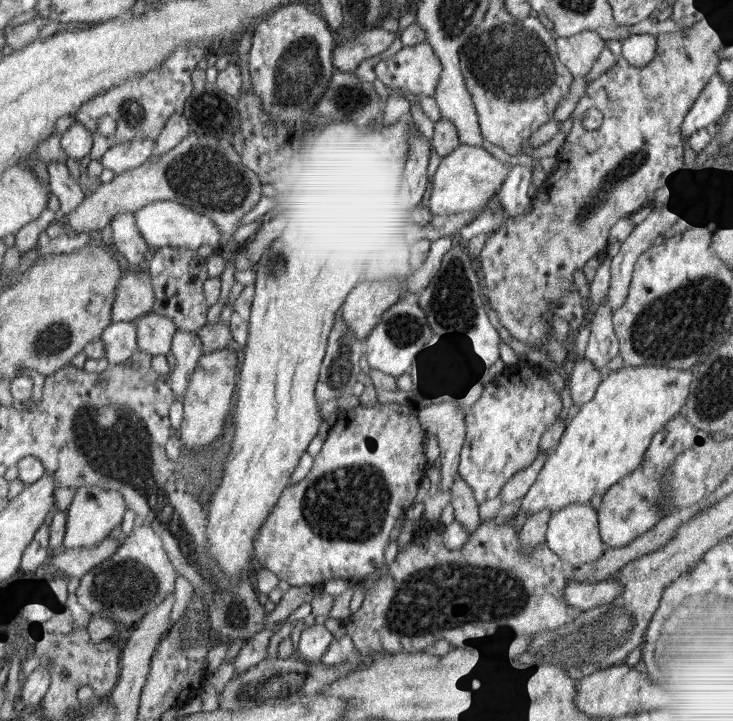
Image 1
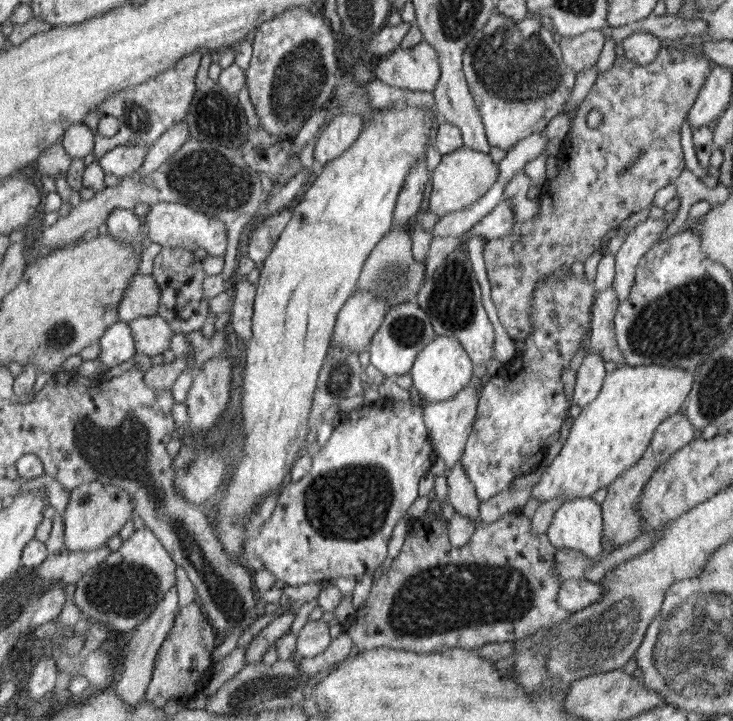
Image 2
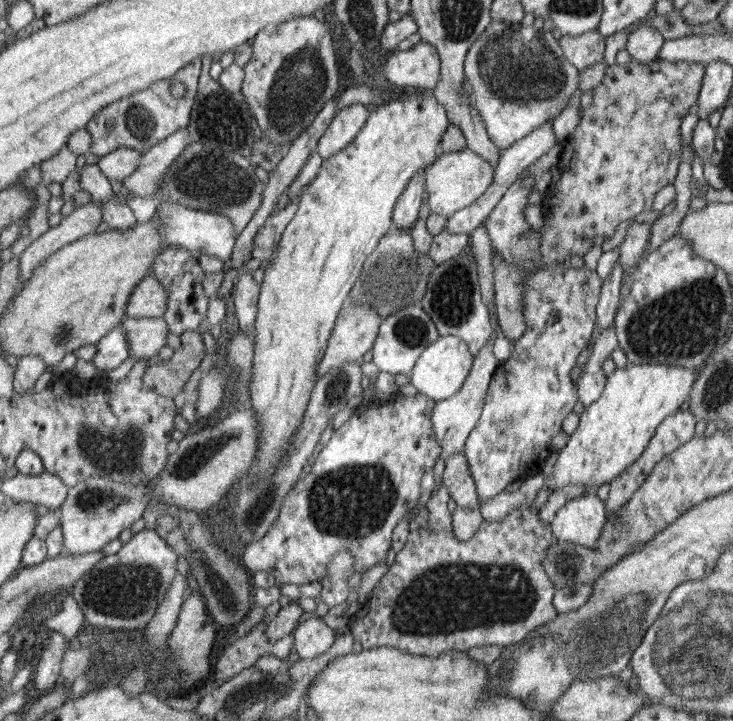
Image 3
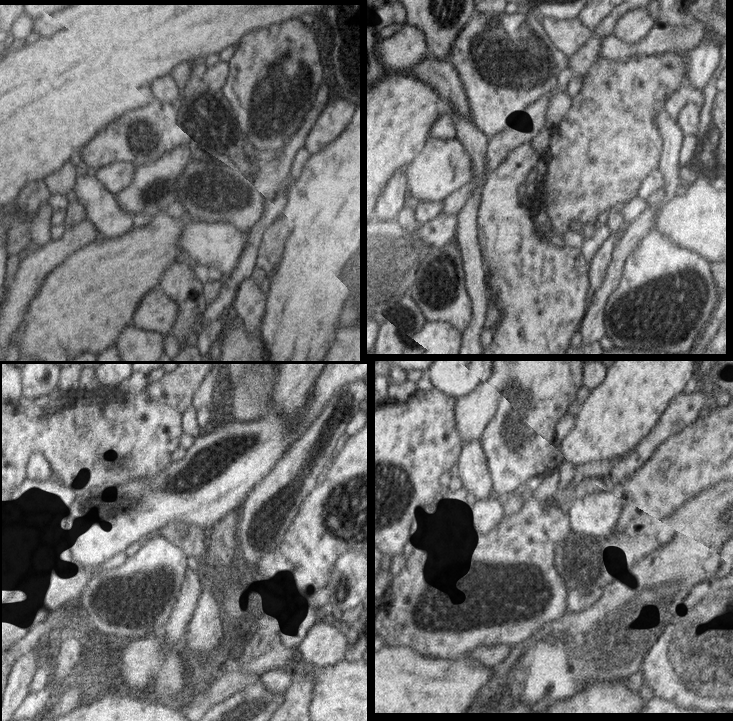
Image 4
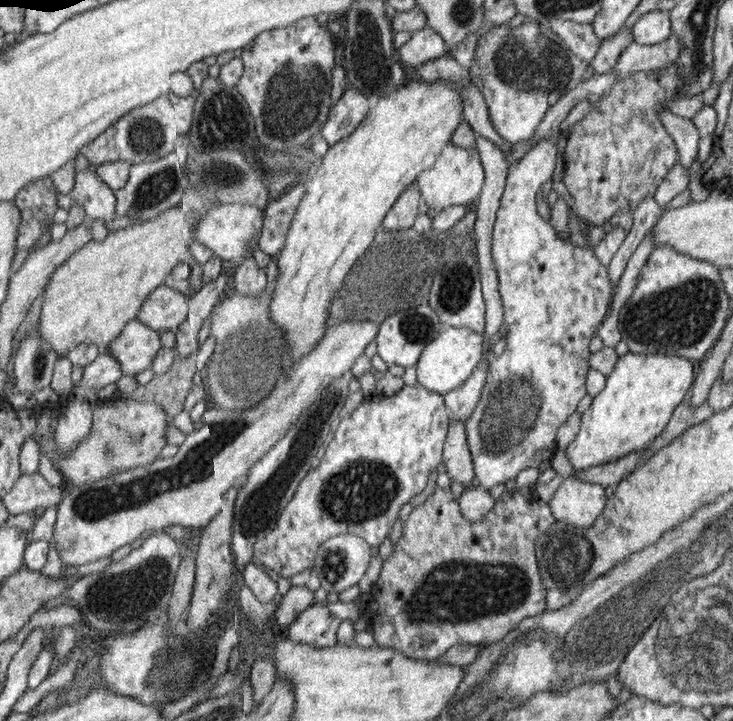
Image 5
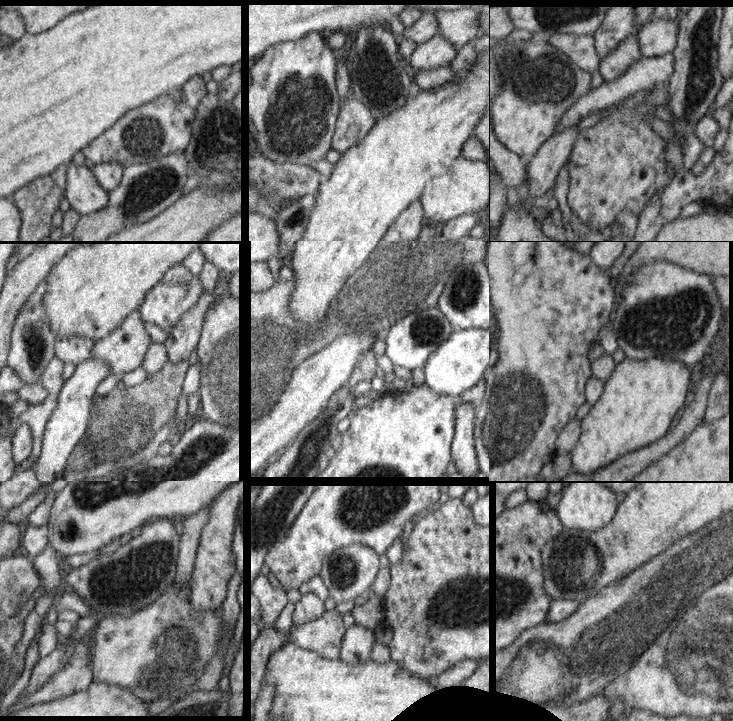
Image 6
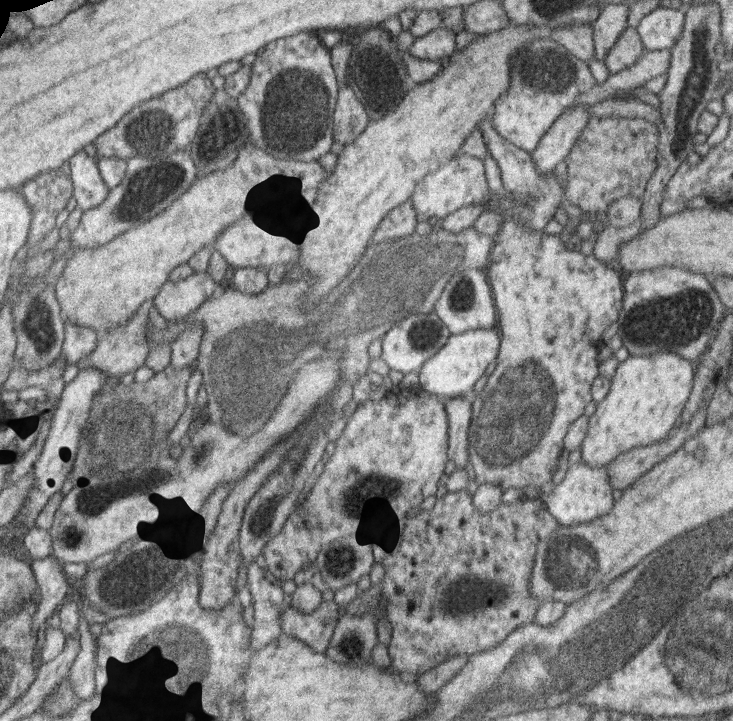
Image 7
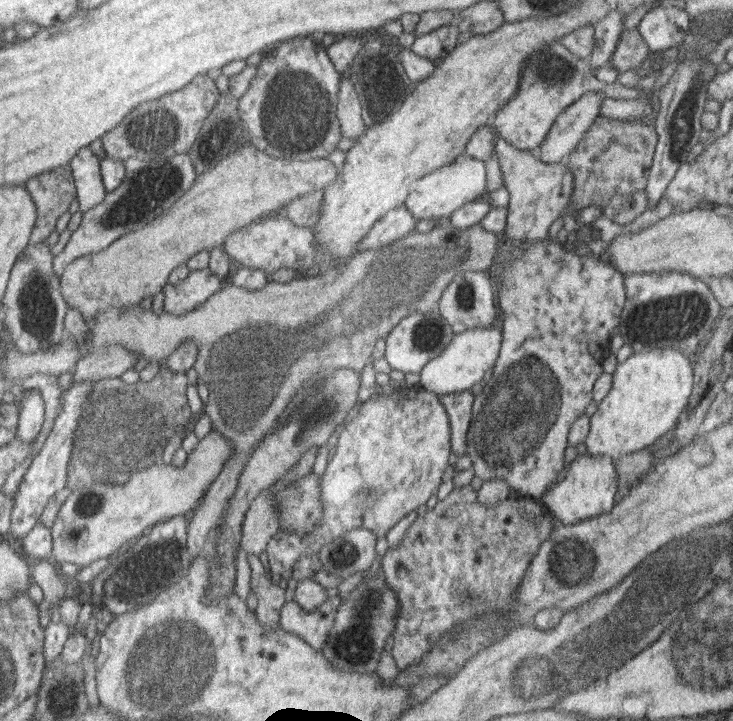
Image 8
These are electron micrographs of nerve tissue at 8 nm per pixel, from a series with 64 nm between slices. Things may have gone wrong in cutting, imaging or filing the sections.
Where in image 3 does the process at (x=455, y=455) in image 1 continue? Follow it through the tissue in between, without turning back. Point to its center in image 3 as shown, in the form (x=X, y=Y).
(x=453, y=419)

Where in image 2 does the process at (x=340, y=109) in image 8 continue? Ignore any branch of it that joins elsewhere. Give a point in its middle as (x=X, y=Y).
(x=344, y=131)

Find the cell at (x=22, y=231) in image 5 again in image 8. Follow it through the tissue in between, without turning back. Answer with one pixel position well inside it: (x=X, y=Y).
(x=54, y=191)

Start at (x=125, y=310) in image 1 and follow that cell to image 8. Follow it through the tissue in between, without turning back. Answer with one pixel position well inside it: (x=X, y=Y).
(x=200, y=286)

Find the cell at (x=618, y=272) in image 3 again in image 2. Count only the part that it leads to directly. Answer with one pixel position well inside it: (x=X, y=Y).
(x=603, y=341)

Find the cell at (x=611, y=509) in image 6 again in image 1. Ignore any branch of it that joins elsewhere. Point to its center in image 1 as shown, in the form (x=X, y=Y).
(x=574, y=533)

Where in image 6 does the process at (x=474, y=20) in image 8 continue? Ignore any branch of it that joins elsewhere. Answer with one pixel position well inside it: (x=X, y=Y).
(x=495, y=22)

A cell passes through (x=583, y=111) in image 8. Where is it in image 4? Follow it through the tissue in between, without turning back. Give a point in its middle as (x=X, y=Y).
(x=544, y=291)

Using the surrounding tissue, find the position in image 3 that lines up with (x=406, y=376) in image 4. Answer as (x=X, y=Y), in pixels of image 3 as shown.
(x=390, y=379)

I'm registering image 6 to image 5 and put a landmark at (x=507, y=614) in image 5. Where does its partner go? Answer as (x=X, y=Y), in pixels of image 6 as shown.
(x=515, y=623)

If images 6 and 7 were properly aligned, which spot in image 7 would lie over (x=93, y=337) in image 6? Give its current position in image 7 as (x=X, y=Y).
(x=99, y=334)

